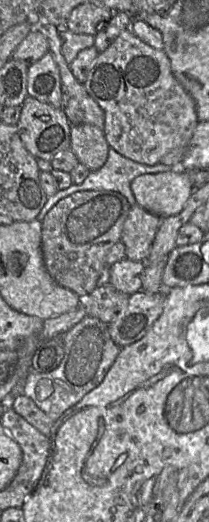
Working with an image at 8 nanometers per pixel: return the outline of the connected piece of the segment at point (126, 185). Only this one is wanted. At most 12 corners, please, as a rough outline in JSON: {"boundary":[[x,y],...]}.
{"boundary":[[110,147],[99,170],[48,197],[36,219],[78,191],[115,191],[139,205],[132,180],[178,167],[137,163]]}

